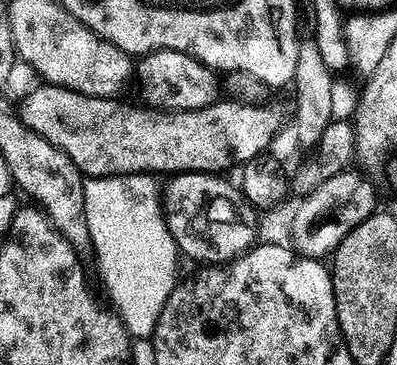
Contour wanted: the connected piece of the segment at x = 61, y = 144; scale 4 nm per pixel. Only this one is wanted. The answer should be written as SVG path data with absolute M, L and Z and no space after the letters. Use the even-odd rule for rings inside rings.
M37 84L33 91L26 96L21 102L21 110L19 106L19 117L23 124L27 124L27 128L31 128L35 132L39 132L39 136L43 136L43 140L47 140L51 144L59 147L63 153L72 160L75 165L81 169L82 175L90 178L110 178L111 176L119 176L120 174L148 174L150 176L158 176L157 174L165 174L164 176L172 176L175 174L191 173L191 174L215 174L220 175L222 172L229 172L232 168L239 168L247 160L251 160L255 156L266 153L270 149L269 146L273 142L273 137L277 134L277 129L281 126L281 118L272 110L272 105L262 104L252 106L251 104L243 104L242 102L234 102L232 100L218 100L213 102L207 108L199 108L198 110L163 110L160 108L150 108L148 105L132 106L129 102L121 102L117 98L96 98L95 96L87 96L80 94L74 90L68 90L62 86L50 86L48 84Z

